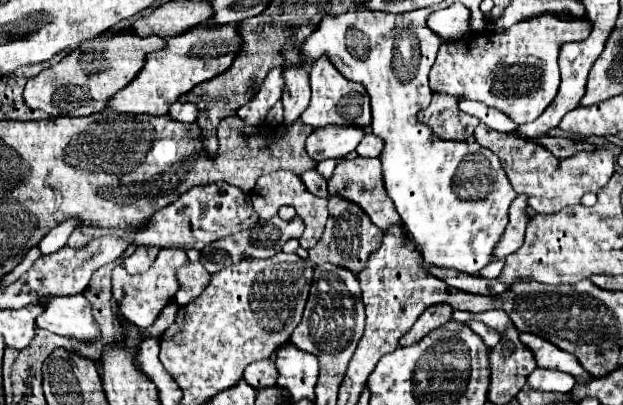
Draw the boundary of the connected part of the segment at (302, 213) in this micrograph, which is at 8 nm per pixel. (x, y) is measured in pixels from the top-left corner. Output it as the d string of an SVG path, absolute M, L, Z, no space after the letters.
M278 170L278 172L270 172L270 174L262 176L262 178L256 182L256 186L254 186L254 190L252 190L250 196L252 196L254 210L256 210L256 214L258 214L260 218L270 218L272 214L278 212L280 206L292 206L292 208L296 210L296 214L304 220L304 226L306 226L304 234L302 234L300 240L298 240L302 248L312 248L312 246L318 242L318 236L322 236L322 228L324 228L324 224L326 224L326 220L328 220L328 200L310 194L310 192L304 188L302 180L300 180L294 172Z

